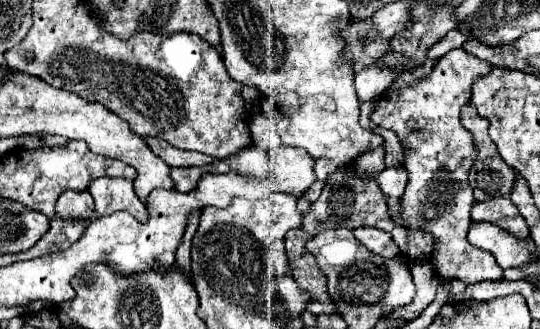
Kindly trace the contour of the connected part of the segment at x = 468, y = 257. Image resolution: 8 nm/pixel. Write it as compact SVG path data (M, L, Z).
M463 48L451 50L449 54L445 54L443 58L439 58L439 64L435 64L431 76L427 80L421 80L415 88L403 88L399 92L387 92L383 94L377 104L375 104L375 122L383 128L393 130L401 144L403 144L403 152L405 152L405 170L409 172L409 182L405 188L405 194L401 198L403 204L403 224L407 228L421 228L433 234L435 238L435 258L433 258L433 268L439 276L445 278L459 278L465 284L475 284L481 280L501 280L503 278L503 270L499 268L499 264L495 262L495 258L489 252L483 252L475 246L471 246L467 242L467 228L471 226L471 208L475 204L469 180L467 180L467 168L471 168L473 160L477 158L475 146L473 146L473 136L471 132L467 132L461 122L459 122L459 110L463 104L469 102L471 98L471 86L475 82L475 78L483 78L491 72L491 64L487 64L485 60L479 60L477 56L471 56L469 52L465 52Z

